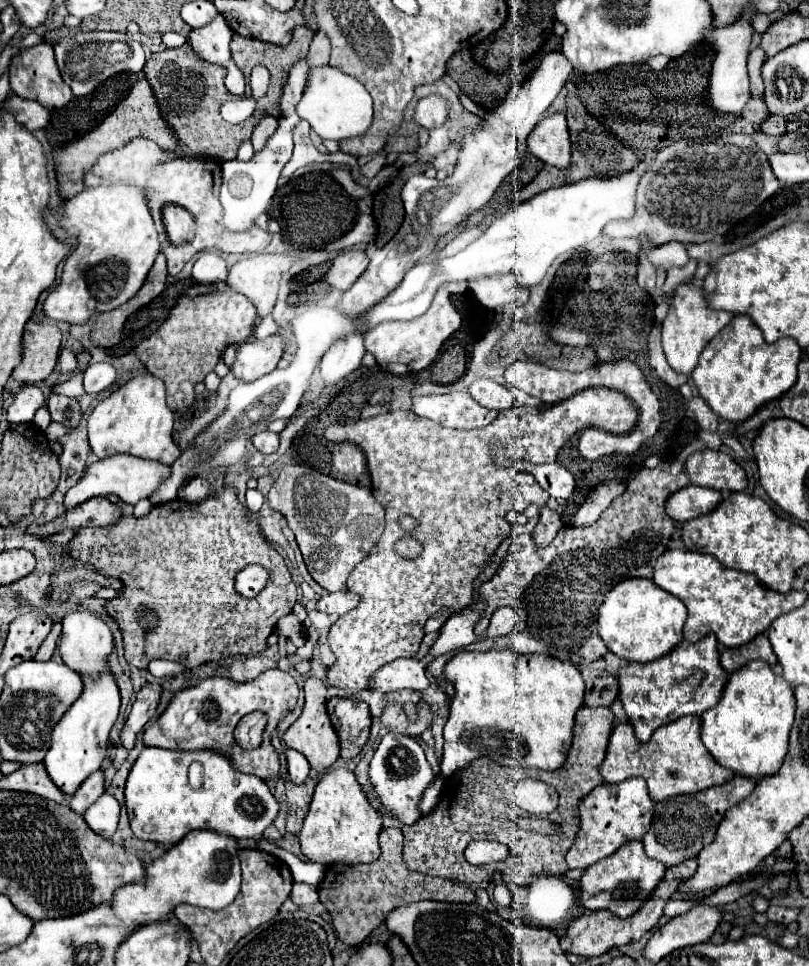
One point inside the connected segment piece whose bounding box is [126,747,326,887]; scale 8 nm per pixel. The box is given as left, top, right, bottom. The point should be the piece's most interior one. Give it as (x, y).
(162, 806)

